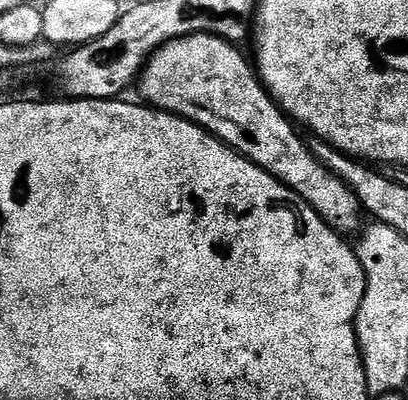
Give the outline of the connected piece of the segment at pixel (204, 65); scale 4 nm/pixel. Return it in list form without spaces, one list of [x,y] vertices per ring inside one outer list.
[[[191,34],[185,38],[175,38],[172,42],[168,42],[165,46],[159,46],[154,53],[148,57],[145,62],[143,70],[140,71],[138,79],[138,87],[140,86],[140,94],[147,105],[158,109],[165,110],[168,114],[177,114],[179,118],[190,120],[194,124],[198,124],[204,130],[209,130],[211,134],[218,140],[226,143],[231,150],[236,150],[244,158],[249,158],[254,164],[258,164],[258,168],[262,168],[266,172],[270,172],[270,176],[274,176],[282,184],[286,184],[298,197],[306,200],[306,204],[310,204],[310,208],[314,208],[314,212],[318,212],[318,216],[322,216],[324,221],[337,232],[345,232],[344,230],[352,229],[356,224],[356,210],[358,211],[358,203],[352,189],[344,183],[340,177],[332,170],[328,170],[317,159],[316,155],[312,153],[311,149],[300,139],[301,131],[290,121],[287,114],[277,106],[273,100],[272,95],[268,93],[263,82],[260,81],[260,75],[254,69],[253,63],[246,55],[240,51],[239,45],[233,44],[227,38],[220,38],[216,34]]]

